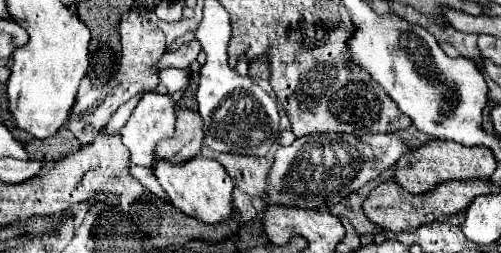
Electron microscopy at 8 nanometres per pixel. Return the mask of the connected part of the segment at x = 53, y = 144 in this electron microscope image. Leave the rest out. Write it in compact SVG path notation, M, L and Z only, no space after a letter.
M62 126L58 130L58 134L48 140L32 140L30 144L26 144L28 158L43 163L58 162L66 154L76 152L80 148L82 148L82 144L76 140L76 136L66 126Z

